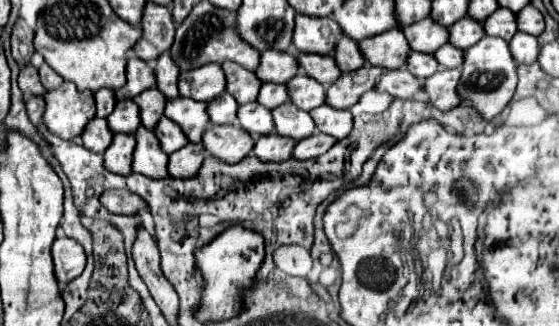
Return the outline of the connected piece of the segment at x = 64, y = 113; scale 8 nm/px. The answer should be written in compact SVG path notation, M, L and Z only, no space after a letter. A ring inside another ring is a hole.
M63 82L57 90L45 92L43 124L51 134L73 140L95 116L93 92L79 92L73 82Z

